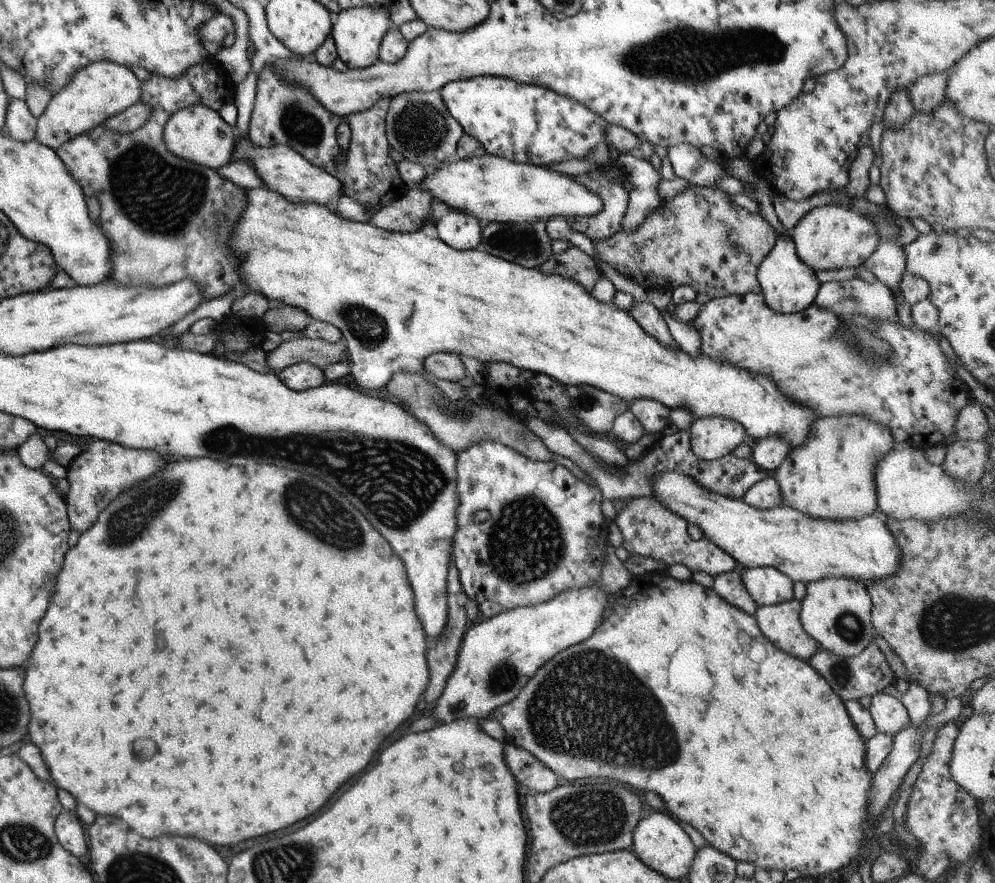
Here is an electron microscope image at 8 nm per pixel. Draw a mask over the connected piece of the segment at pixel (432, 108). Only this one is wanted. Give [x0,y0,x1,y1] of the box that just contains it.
[384,91,464,168]

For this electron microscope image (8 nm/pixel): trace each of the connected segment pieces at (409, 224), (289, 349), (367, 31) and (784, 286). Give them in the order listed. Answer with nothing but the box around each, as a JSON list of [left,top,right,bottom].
[[371,188,431,232],[266,335,347,374],[330,7,391,69],[756,234,820,315]]

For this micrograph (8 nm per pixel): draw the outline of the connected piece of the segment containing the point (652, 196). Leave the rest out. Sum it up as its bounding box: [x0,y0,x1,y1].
[615,154,661,233]

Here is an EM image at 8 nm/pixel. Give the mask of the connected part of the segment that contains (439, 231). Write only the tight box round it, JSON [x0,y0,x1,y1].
[435,209,482,250]

